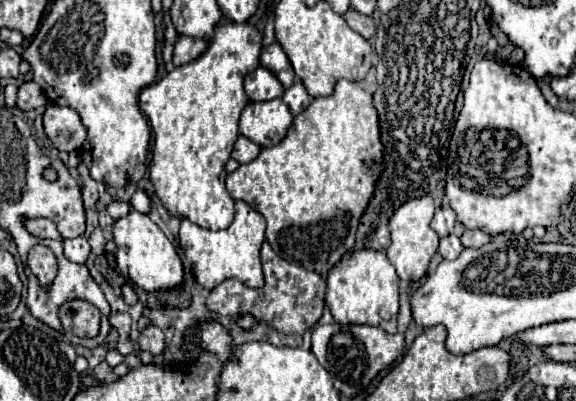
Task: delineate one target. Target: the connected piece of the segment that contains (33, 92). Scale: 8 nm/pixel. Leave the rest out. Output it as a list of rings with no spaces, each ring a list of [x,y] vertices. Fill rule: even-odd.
[[[34,80],[20,84],[20,88],[18,88],[18,102],[16,102],[16,106],[20,110],[34,110],[38,106],[46,106],[46,102],[48,100],[46,100],[42,88]]]

